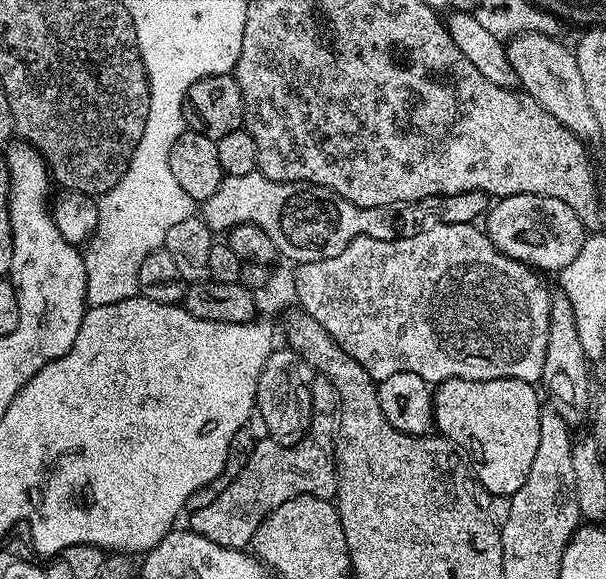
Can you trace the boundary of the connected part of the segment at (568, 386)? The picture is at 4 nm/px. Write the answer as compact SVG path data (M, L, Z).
M555 293L551 300L550 330L547 334L546 358L543 360L541 383L546 383L544 389L549 409L556 413L569 427L577 427L587 419L590 410L590 376L588 374L590 361L582 350L578 339L577 322L574 320L574 310L570 300L561 293Z

